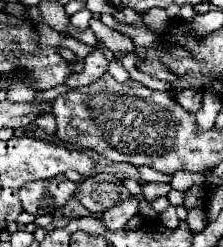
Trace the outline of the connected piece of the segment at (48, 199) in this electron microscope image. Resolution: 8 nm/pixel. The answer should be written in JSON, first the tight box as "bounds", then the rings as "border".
{"bounds":[20,175,76,215],"border":[[[64,175],[46,179],[46,181],[32,181],[20,189],[22,207],[26,213],[44,215],[54,213],[60,209],[76,191],[76,185],[68,181]]]}

